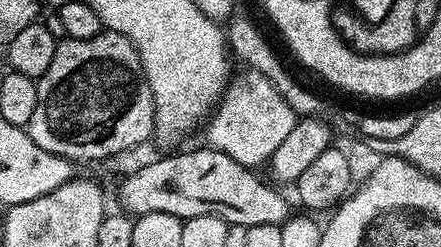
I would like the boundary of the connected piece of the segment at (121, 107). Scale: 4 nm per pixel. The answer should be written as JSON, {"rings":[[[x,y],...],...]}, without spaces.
{"rings":[[[104,30],[96,38],[58,40],[52,63],[42,76],[37,77],[38,93],[36,110],[32,114],[28,131],[32,142],[54,156],[63,156],[68,161],[106,160],[118,156],[146,139],[154,136],[154,99],[152,90],[142,73],[140,54],[128,38]]]}

